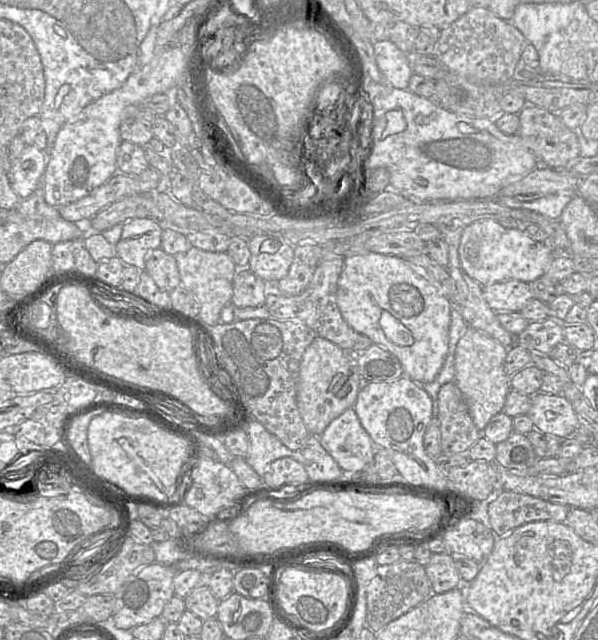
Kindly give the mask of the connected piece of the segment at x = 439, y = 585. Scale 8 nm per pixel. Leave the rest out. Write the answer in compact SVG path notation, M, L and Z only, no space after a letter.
M433 553L425 566L433 593L443 593L462 585L451 553Z

